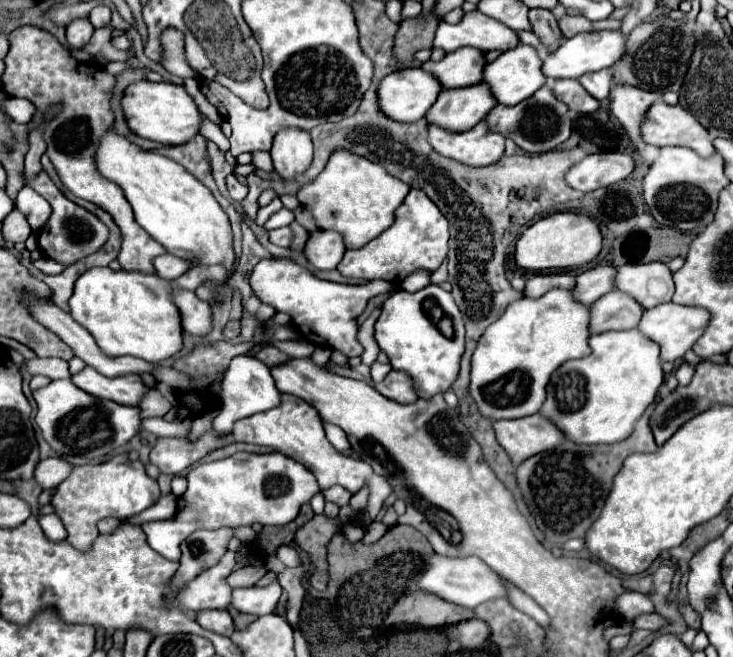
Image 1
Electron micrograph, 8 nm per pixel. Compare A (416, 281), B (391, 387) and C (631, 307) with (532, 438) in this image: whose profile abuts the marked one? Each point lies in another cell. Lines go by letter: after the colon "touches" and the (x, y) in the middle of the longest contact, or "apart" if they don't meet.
A: apart
B: apart
C: apart

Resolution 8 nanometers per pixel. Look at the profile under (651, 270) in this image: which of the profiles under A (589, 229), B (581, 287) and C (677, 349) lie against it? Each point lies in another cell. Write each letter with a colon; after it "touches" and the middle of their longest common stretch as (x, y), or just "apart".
A: apart
B: touches (615, 276)
C: touches (657, 305)

